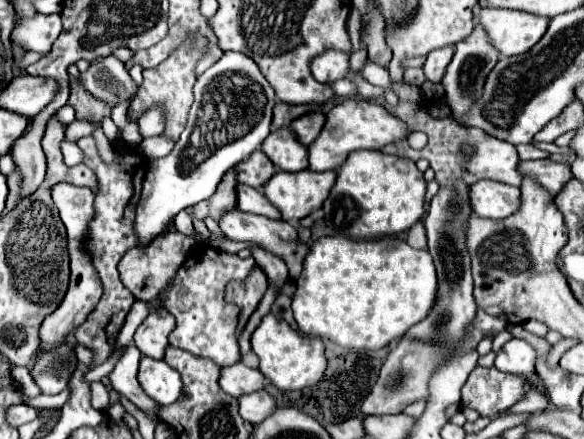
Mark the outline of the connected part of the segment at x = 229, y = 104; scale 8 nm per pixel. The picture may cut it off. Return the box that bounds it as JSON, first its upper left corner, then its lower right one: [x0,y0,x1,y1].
[133,51,277,249]

